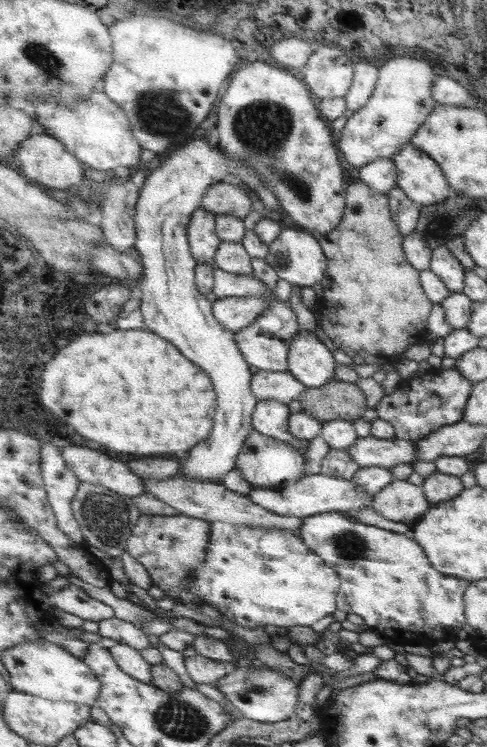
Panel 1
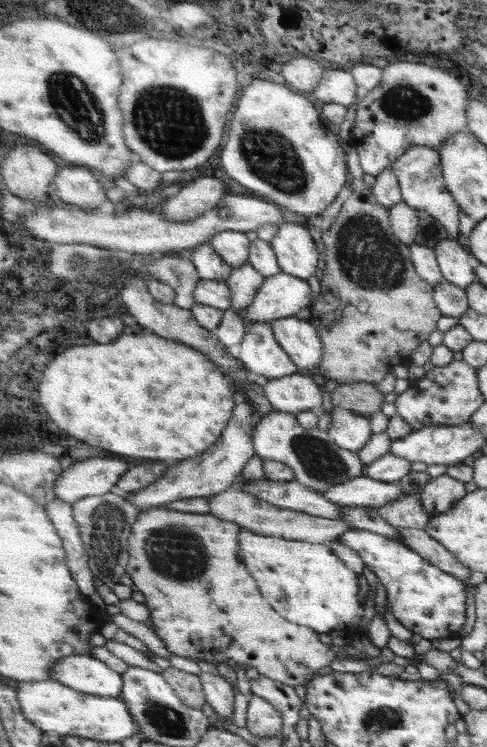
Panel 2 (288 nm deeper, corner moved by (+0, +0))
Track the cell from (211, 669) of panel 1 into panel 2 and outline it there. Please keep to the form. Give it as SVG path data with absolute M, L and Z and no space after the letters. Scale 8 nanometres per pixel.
M199 672L197 676L203 680L203 688L207 692L207 702L211 704L211 708L219 716L229 720L235 708L235 696L233 696L231 684L213 672Z

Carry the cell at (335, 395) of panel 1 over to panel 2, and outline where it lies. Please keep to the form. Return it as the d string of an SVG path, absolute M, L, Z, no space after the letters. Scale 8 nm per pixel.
M339 384L331 392L333 408L347 408L365 418L371 418L381 410L385 396L375 388L375 384Z

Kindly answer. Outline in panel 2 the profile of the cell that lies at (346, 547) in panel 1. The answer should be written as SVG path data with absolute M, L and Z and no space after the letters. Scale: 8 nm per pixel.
M353 526L337 542L355 550L363 564L377 576L377 582L387 592L387 612L391 612L391 616L411 634L429 642L433 638L459 638L457 632L467 620L467 592L463 580L439 570L401 540L371 530Z

